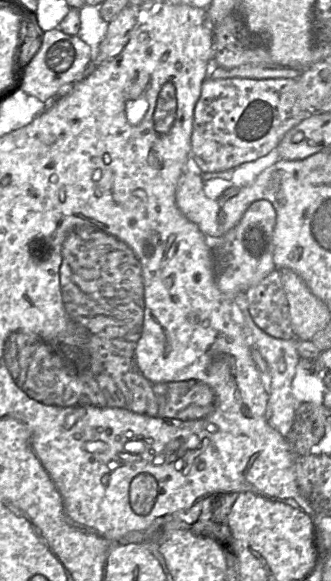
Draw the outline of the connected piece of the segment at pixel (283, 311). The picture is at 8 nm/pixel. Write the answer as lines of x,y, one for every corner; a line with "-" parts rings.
278,268
251,286
246,295
249,313
260,329
275,338
294,338
289,305

